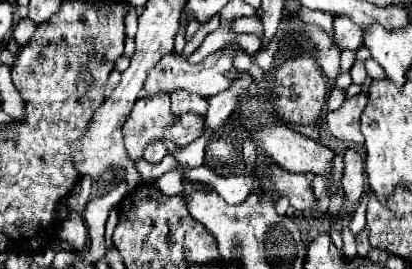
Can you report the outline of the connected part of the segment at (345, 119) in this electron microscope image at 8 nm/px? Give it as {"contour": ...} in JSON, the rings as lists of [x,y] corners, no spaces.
{"contour":[[[360,93],[356,97],[346,99],[340,109],[330,111],[326,115],[326,123],[328,123],[330,133],[336,139],[340,139],[356,149],[364,147],[364,135],[360,133],[360,115],[362,115],[366,103],[368,103],[366,95]]]}

